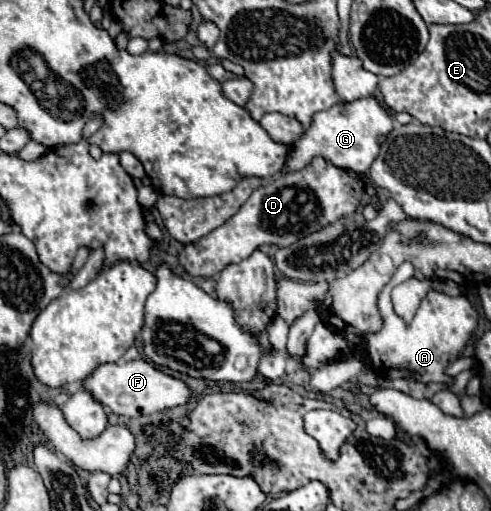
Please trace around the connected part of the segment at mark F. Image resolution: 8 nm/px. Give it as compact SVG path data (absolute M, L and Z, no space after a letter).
M138 358L132 362L120 362L120 364L102 364L94 370L94 374L84 382L84 388L106 408L110 408L118 416L144 416L162 412L166 408L182 406L192 398L192 390L182 380L164 374L154 364Z

